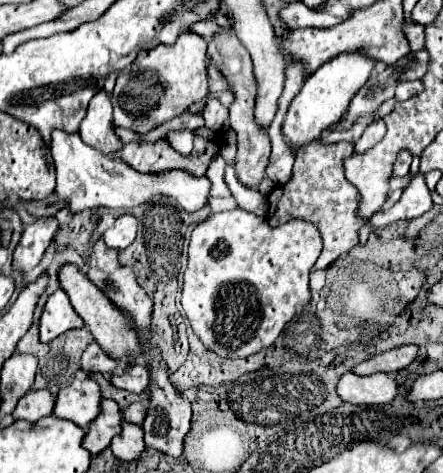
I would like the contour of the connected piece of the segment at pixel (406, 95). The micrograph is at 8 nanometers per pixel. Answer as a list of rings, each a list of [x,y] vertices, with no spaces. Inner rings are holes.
[[[404,81],[396,87],[396,99],[398,101],[404,101],[404,99],[410,99],[414,95],[418,95],[422,91],[422,83],[420,81]]]

